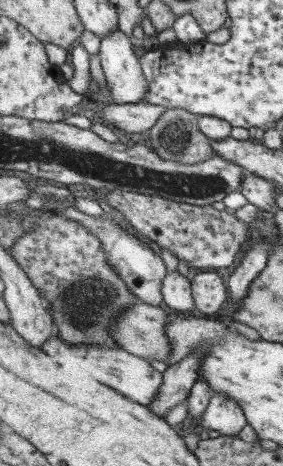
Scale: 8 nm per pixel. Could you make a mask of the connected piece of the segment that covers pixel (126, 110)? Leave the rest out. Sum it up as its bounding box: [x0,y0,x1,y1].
[101,102,164,135]

